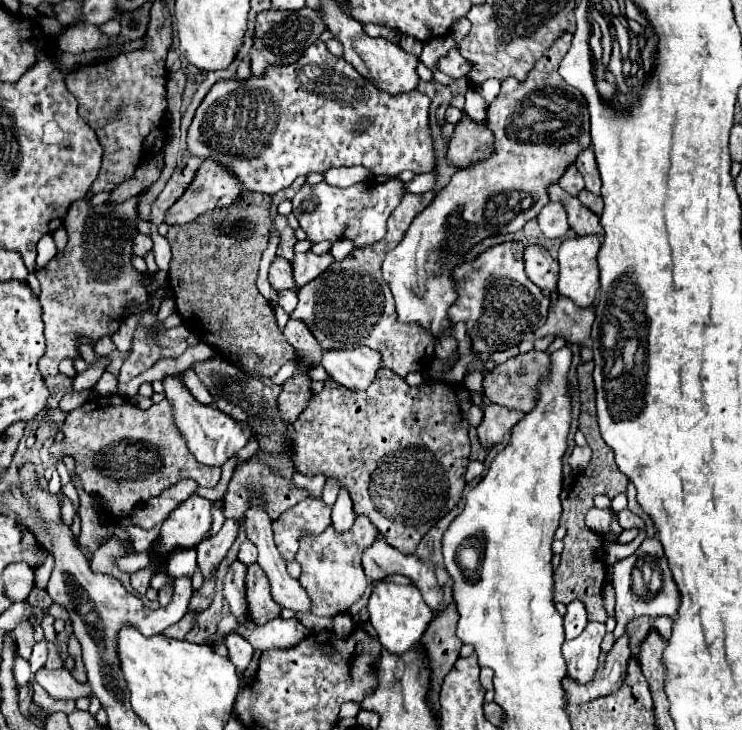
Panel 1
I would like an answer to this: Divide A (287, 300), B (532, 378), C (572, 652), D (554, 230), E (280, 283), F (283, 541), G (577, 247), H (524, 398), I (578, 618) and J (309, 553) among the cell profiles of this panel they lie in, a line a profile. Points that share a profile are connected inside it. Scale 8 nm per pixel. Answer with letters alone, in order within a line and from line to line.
A
B H
C
D
E
F
G
I
J

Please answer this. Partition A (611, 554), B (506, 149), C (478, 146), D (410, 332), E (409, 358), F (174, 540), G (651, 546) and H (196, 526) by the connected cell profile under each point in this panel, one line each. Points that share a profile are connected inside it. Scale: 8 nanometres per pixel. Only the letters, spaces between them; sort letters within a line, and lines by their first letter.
A
B
C
D E
F H
G

